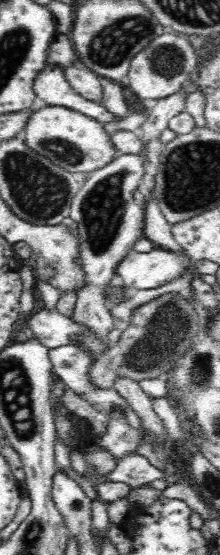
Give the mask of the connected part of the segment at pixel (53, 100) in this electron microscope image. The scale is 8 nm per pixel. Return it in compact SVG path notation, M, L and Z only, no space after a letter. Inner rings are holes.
M48 65L34 81L34 91L37 98L46 102L48 106L63 106L98 120L100 123L119 122L123 120L121 115L111 113L102 104L85 100L74 90L67 78L64 70L60 66Z

